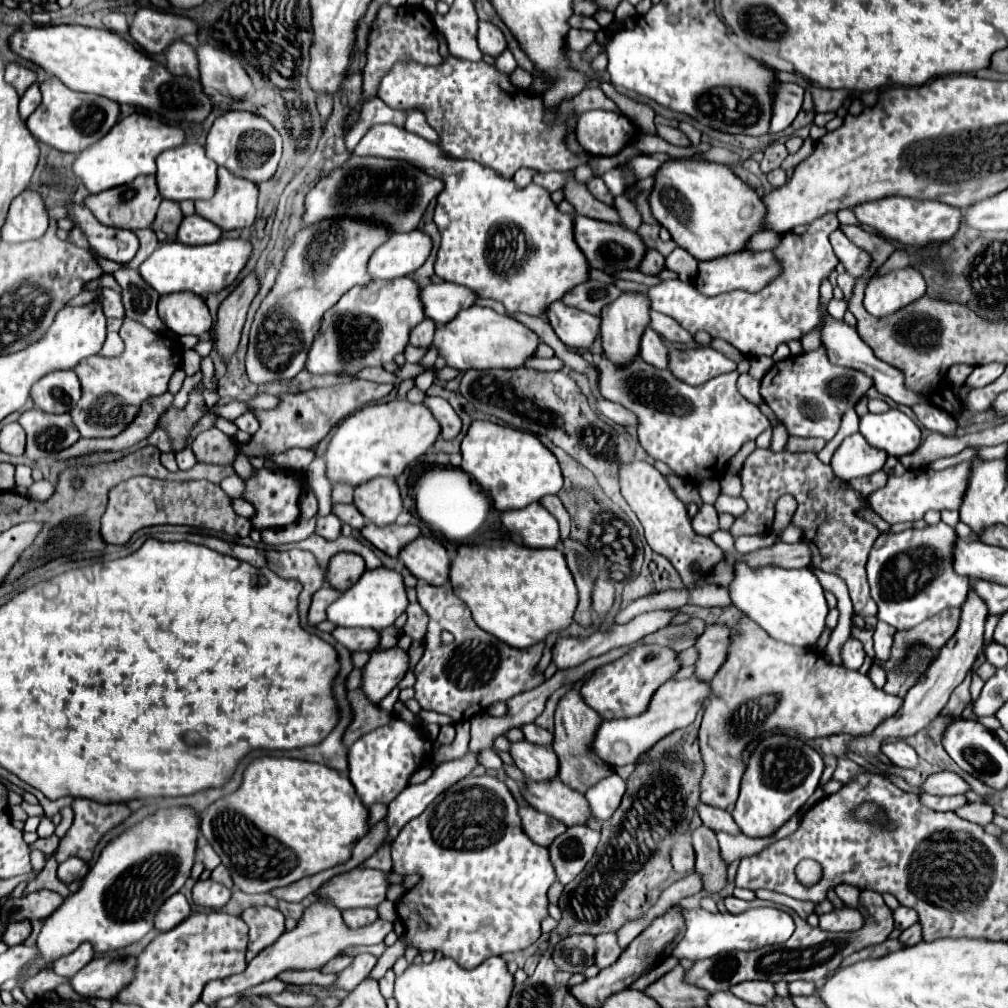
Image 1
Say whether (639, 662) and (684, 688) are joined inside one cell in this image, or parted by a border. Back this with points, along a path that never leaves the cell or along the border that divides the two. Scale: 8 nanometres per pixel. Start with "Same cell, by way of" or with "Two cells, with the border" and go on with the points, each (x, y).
Two cells, with the border (601, 720), (611, 721), (612, 719), (639, 717), (648, 710), (654, 693), (664, 683), (674, 678)

